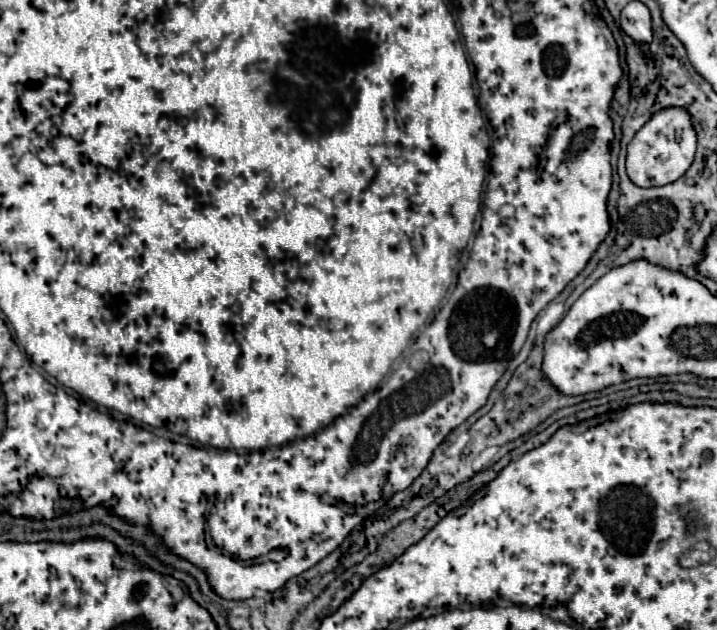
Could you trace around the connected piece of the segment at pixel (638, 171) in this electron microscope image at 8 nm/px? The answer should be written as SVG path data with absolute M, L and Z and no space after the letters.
M666 108L666 112L658 112L658 116L652 116L652 120L646 122L628 144L626 174L640 188L664 186L678 180L678 176L682 176L682 172L690 168L694 152L696 136L690 124L690 114L684 108Z

